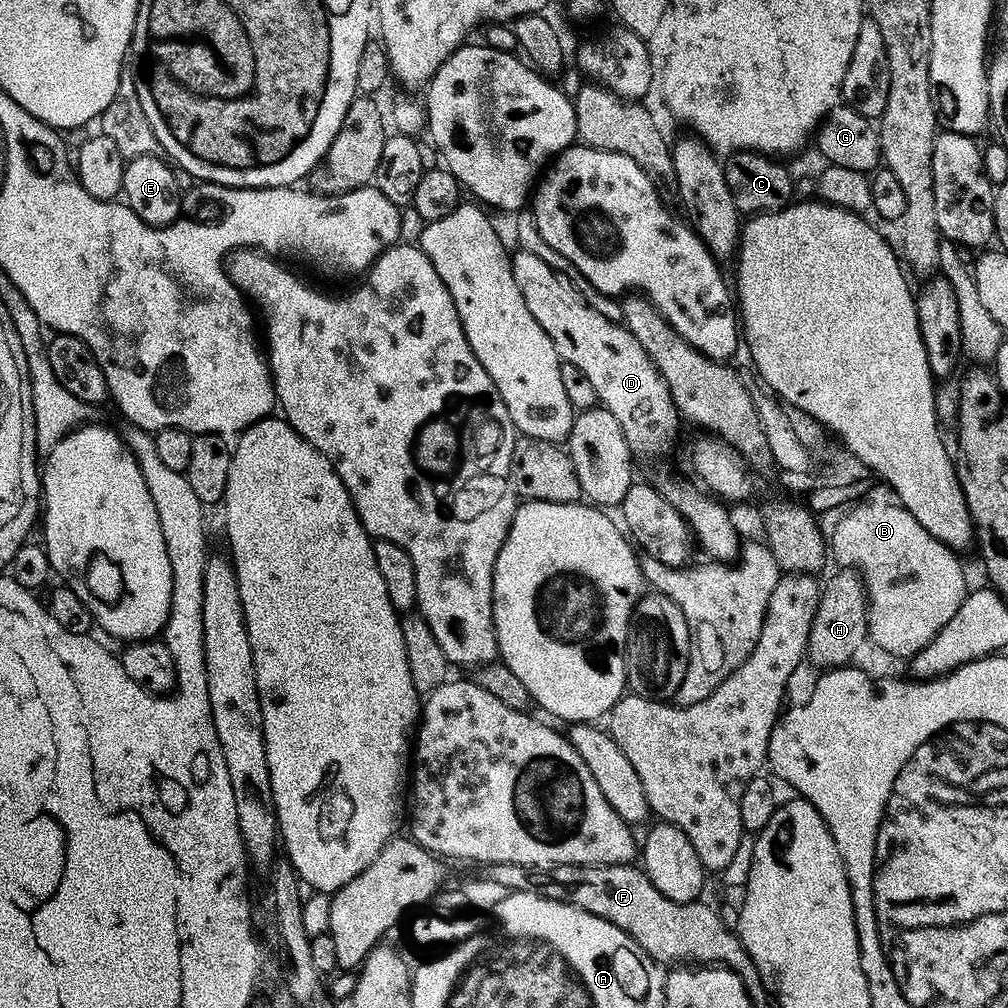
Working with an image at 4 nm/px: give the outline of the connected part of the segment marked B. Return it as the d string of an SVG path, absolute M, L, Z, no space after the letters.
M868 502L849 507L843 513L845 516L837 522L832 536L830 532L830 556L860 573L868 593L868 635L871 643L876 643L892 656L911 658L940 633L942 626L946 626L954 614L958 614L958 606L962 606L967 593L962 560L956 557L959 555L953 549L938 542L938 538L934 538L934 534L930 534L930 530L926 530L926 526L922 526L922 522L918 522L914 514L900 507L899 503L864 503Z

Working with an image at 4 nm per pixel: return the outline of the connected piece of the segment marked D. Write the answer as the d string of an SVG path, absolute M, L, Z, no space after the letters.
M523 250L511 253L514 278L518 282L518 290L522 290L522 298L526 298L526 306L530 314L546 330L550 342L554 342L554 350L559 354L561 361L578 366L590 377L596 391L596 399L614 418L618 418L618 426L622 426L622 434L626 434L626 442L630 446L633 457L644 460L656 460L664 456L676 444L676 435L680 432L682 417L672 401L670 390L666 382L660 377L660 371L654 362L642 350L638 338L630 334L630 330L620 322L610 318L602 318L595 306L585 300L582 293L574 290L571 279L565 273L556 271L549 266L538 254L530 254Z

